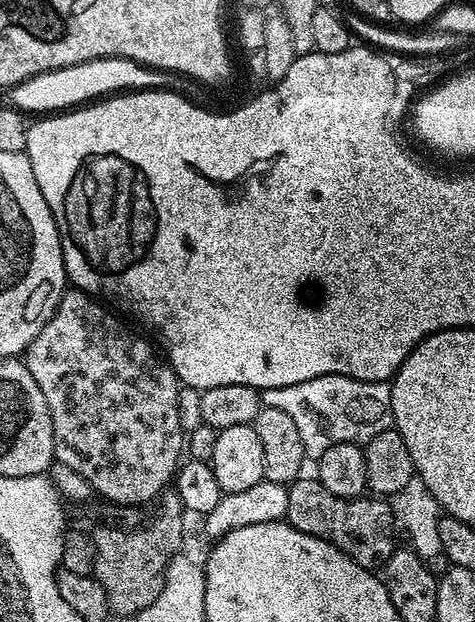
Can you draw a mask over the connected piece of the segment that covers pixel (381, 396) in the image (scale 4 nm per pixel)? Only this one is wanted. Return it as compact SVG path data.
M320 376L307 382L295 382L295 386L279 386L267 388L260 393L264 407L284 410L299 429L299 438L303 438L306 457L316 458L327 450L327 446L336 444L364 445L375 434L383 434L388 428L394 427L393 411L391 410L391 390L384 380L357 380L353 376Z

